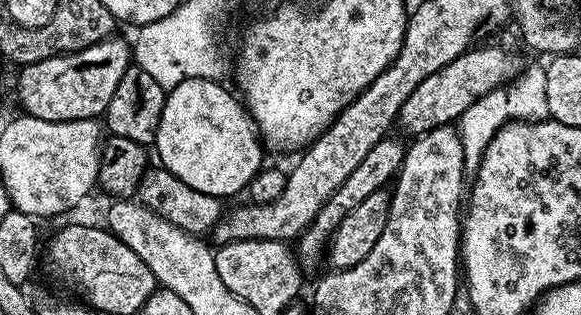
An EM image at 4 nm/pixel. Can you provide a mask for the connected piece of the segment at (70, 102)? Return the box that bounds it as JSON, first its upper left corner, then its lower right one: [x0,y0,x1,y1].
[17,36,130,122]

